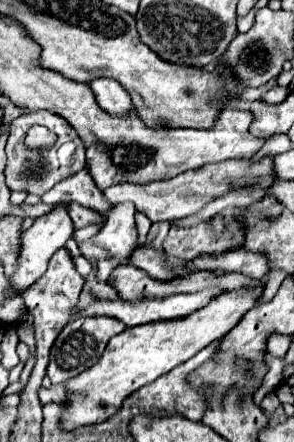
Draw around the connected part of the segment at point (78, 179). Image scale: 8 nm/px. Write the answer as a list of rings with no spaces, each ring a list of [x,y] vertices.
[[[82,170],[80,174],[74,174],[70,178],[62,180],[60,184],[56,184],[46,196],[42,196],[42,202],[46,202],[46,204],[78,202],[100,214],[106,214],[106,210],[112,208],[112,204],[106,202],[104,192],[94,186],[94,180],[90,178],[88,170]]]

